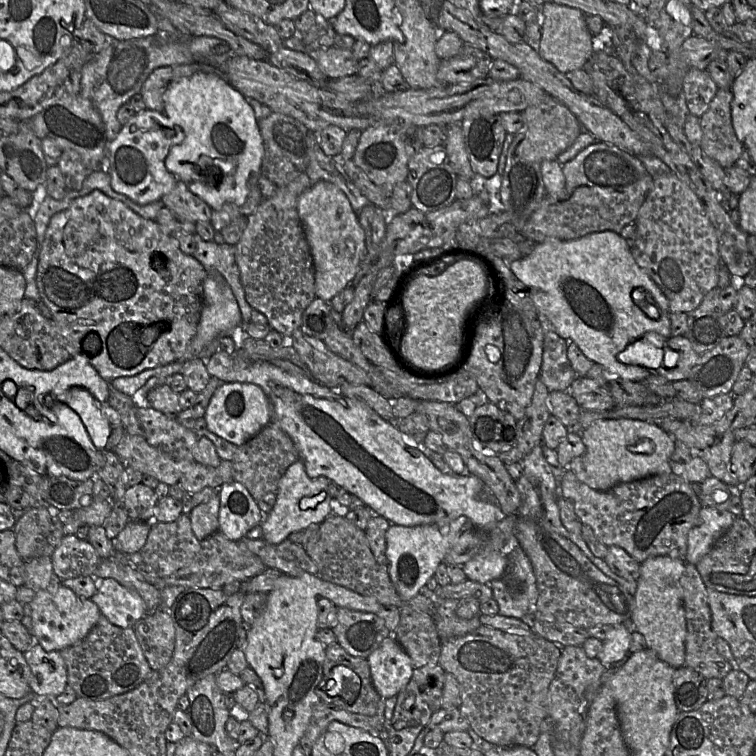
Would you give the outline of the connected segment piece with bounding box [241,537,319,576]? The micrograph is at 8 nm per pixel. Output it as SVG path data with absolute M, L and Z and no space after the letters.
M248 538L243 542L257 555L267 568L279 570L284 575L301 576L303 573L319 575L315 562L308 556L303 545L291 542L288 538L278 544L271 544L262 538Z

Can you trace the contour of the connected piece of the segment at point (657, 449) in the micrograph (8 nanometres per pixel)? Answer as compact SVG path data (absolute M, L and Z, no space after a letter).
M600 419L581 433L585 452L574 458L567 469L590 488L606 491L619 483L672 473L670 457L675 439L658 425L634 419Z

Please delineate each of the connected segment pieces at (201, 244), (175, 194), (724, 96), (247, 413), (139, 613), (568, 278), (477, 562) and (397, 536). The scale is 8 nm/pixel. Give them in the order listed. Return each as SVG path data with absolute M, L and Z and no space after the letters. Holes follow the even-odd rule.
M192 234L196 242L193 253L208 274L216 273L222 276L230 286L239 306L242 322L249 323L252 307L245 298L245 292L240 279L240 272L235 258L235 246L215 241L205 241L197 234Z
M178 181L160 201L164 207L191 222L210 222L213 211L211 207L181 181Z
M719 88L705 113L699 118L702 130L699 146L723 168L735 165L745 149L732 125L732 99L730 89Z
M228 382L222 383L214 392L204 419L209 431L241 446L272 422L273 409L261 387L244 382Z
M98 579L97 592L91 600L112 624L121 628L133 628L147 615L142 597L114 579Z
M614 231L595 232L567 241L556 238L547 239L544 242L537 243L535 249L528 256L523 256L520 259L512 261L510 268L516 277L527 288L528 293L540 316L543 319L546 319L563 339L574 342L589 360L592 360L595 364L603 367L609 375L634 382L642 382L650 375L650 370L648 370L648 368L657 368L660 365L660 362L656 363L655 365L653 365L653 362L651 364L651 361L649 360L650 355L648 353L651 352L652 347L657 346L656 338L665 342L671 337L671 323L669 318L671 312L669 310L669 301L661 289L650 278L647 272L637 265L632 256L631 249L618 233ZM637 295L647 295L657 306L659 310L659 317L657 319L650 318L643 312L643 310L637 304Z
M491 552L487 555L476 555L466 562L462 569L467 579L482 584L489 584L499 579L507 566L508 556L503 552Z
M460 516L445 525L401 526L391 524L386 532L387 568L391 581L404 601L424 592L438 565L461 534L473 526L469 519Z

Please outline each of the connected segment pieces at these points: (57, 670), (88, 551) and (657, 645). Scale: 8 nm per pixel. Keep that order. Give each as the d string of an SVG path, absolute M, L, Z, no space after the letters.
M32 640L32 646L24 653L24 658L29 668L30 691L32 691L36 697L54 699L65 690L67 686L67 668L59 651L47 652L38 642L33 642Z
M75 534L65 535L50 557L56 580L65 580L79 576L94 576L102 560L95 548L87 540L81 540Z
M670 556L650 557L642 562L631 616L632 630L642 634L647 648L675 669L685 665L686 617L681 584L685 564Z

